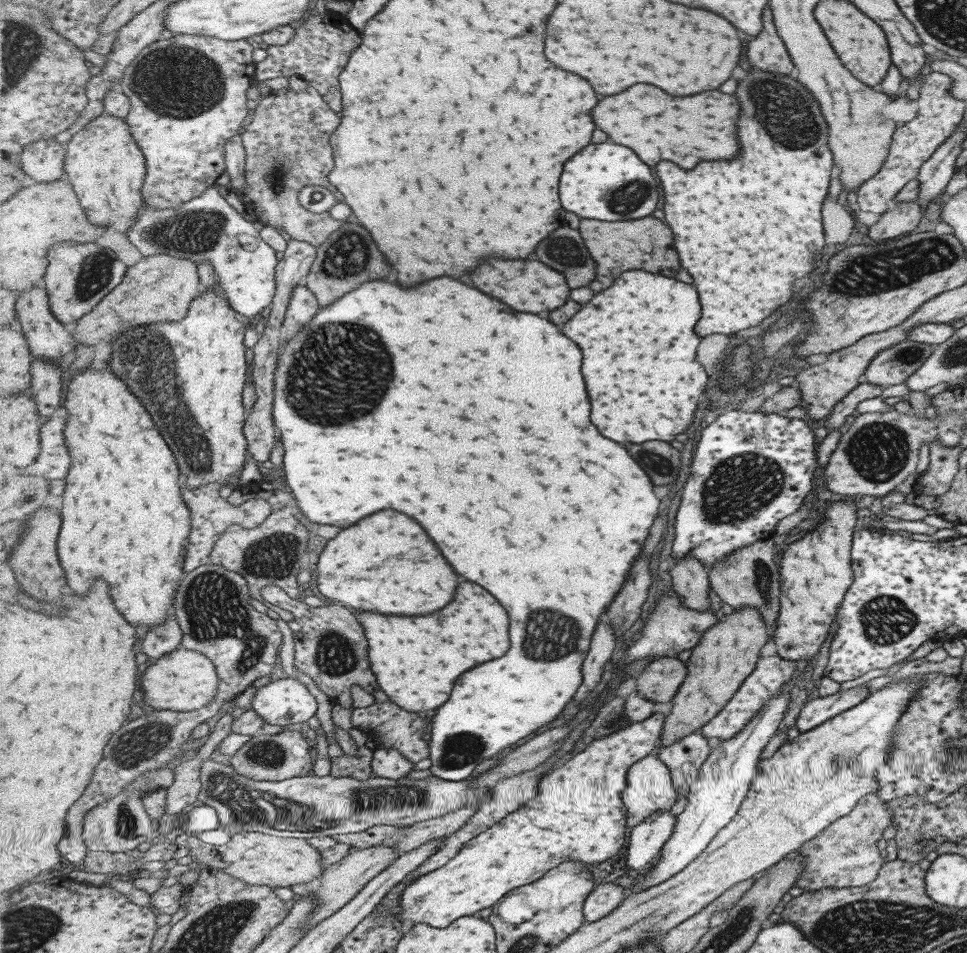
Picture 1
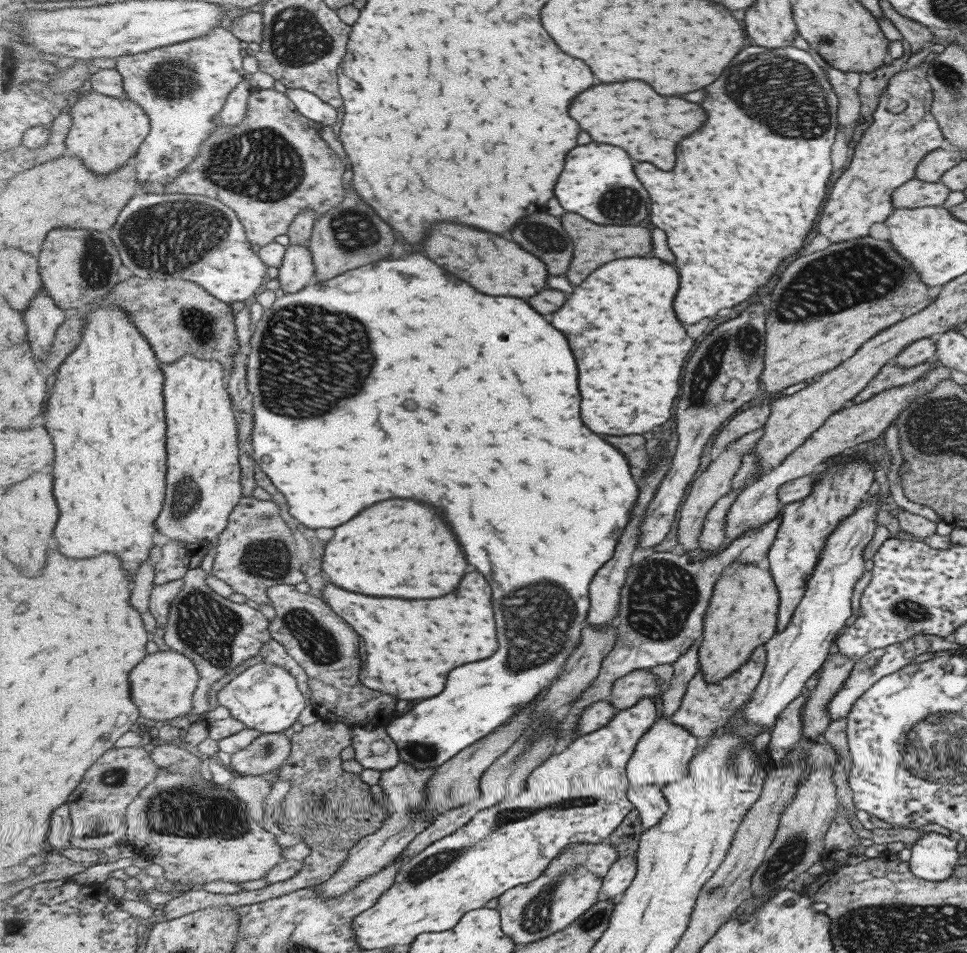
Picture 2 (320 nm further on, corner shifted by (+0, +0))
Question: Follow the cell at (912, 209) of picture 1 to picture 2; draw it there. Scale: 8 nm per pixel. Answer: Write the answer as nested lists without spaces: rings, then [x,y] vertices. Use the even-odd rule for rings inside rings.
[[[915,177],[898,186],[892,193],[892,208],[941,206],[949,189],[941,182],[926,183]]]

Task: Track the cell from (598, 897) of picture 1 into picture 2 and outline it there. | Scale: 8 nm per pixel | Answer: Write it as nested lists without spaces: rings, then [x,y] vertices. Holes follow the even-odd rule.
[[[636,855],[618,859],[606,876],[599,899],[618,901],[630,888],[630,884],[634,882],[637,871],[638,864]]]

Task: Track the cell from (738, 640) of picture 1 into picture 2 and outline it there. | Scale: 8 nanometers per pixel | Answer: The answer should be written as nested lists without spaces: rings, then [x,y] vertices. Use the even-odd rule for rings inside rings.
[[[743,561],[730,564],[716,584],[716,589],[706,611],[707,632],[699,652],[700,668],[707,681],[718,684],[720,680],[738,671],[754,654],[755,647],[765,644],[777,633],[778,589],[768,570]]]

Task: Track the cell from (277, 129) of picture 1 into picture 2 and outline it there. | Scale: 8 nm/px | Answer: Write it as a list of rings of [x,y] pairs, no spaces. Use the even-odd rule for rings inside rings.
[[[255,89],[250,94],[247,112],[245,120],[239,124],[239,128],[217,128],[217,132],[213,132],[211,138],[207,138],[207,142],[203,144],[201,148],[201,154],[191,162],[191,168],[183,171],[182,175],[179,175],[175,180],[172,180],[167,186],[165,186],[164,192],[167,194],[187,194],[187,195],[199,195],[207,196],[209,198],[217,199],[235,209],[238,213],[239,220],[242,221],[243,226],[246,228],[248,239],[259,247],[267,246],[272,242],[275,242],[277,236],[283,236],[288,234],[291,223],[294,222],[294,218],[305,209],[312,208],[316,210],[318,218],[321,218],[328,210],[331,210],[335,205],[338,205],[343,200],[343,174],[347,172],[347,166],[341,162],[339,156],[335,156],[335,152],[329,148],[327,142],[321,138],[320,128],[323,128],[323,124],[315,122],[306,116],[303,116],[295,106],[295,103],[286,95],[286,93],[277,92],[277,90],[271,89]]]

